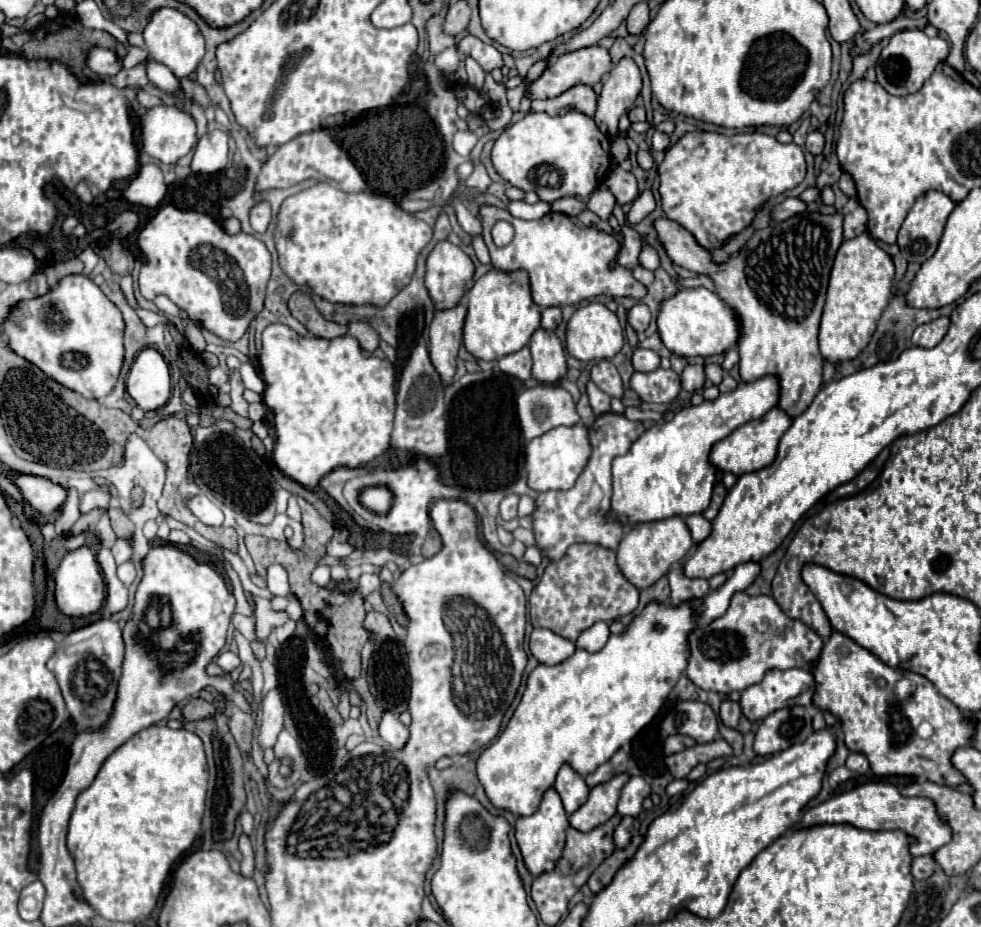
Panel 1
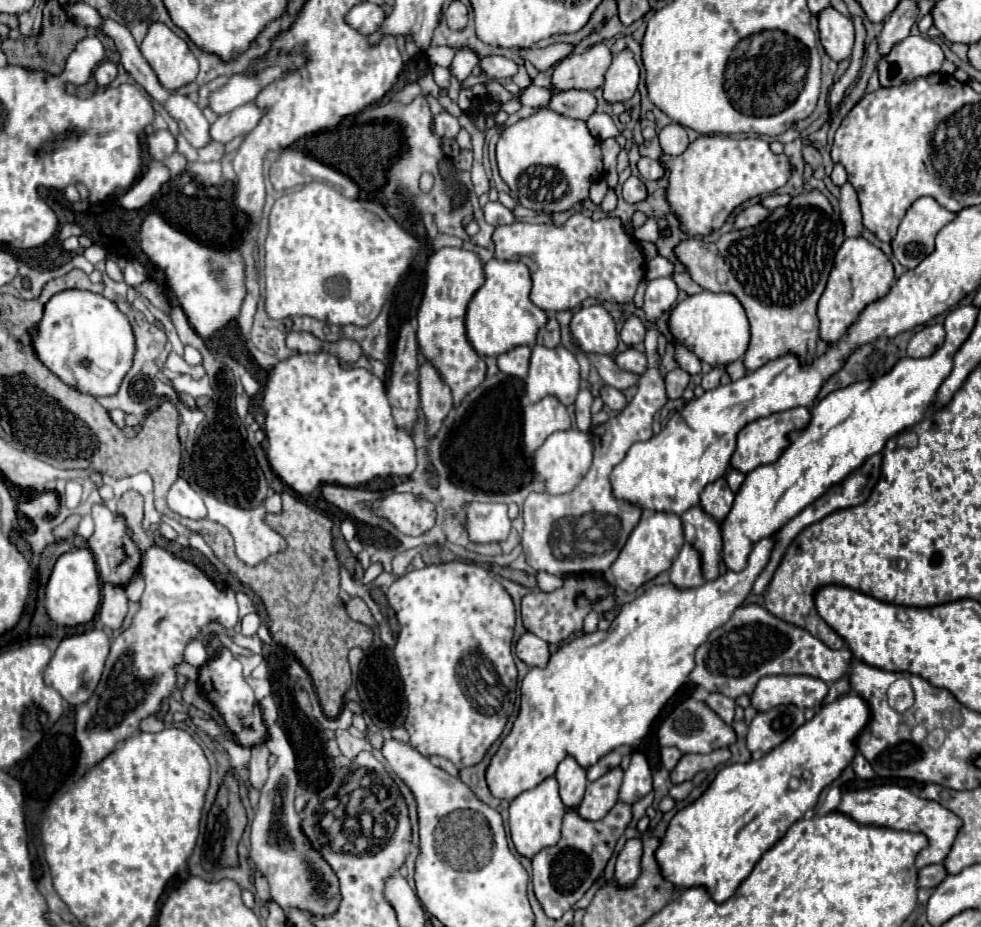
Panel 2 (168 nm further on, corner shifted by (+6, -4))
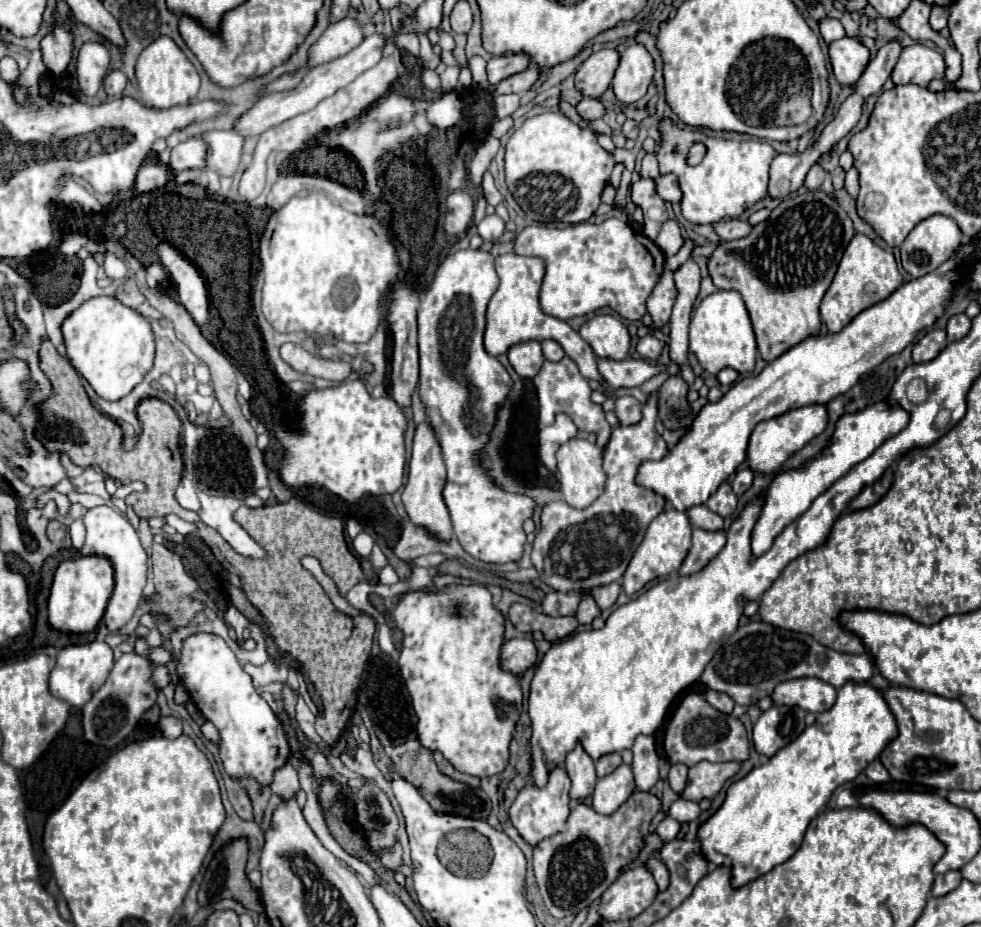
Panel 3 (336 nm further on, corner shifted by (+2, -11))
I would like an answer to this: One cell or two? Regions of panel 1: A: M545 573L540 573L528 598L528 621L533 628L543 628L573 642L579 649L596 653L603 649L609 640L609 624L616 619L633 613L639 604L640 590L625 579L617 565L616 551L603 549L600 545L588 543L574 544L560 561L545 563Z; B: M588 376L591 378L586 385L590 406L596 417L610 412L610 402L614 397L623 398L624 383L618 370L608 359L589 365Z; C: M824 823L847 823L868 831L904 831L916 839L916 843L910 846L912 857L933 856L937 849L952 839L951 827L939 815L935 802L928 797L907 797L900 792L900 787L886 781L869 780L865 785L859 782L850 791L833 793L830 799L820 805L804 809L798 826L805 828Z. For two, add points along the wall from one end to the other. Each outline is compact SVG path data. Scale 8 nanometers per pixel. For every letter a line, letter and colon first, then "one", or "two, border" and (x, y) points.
A: two, border (608, 624), (604, 620), (597, 620), (576, 639), (575, 643)
B: two, border (589, 380), (592, 380), (612, 397)
C: one

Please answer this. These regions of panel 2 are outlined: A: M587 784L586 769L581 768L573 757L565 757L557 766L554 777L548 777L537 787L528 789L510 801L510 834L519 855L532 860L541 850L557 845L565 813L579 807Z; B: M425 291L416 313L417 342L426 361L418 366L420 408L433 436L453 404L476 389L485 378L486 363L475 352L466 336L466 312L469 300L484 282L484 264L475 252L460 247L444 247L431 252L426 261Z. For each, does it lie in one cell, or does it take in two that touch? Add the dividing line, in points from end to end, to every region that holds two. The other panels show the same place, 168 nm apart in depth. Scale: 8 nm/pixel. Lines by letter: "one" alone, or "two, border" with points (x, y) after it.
A: two, border (554, 776), (559, 798), (566, 810)
B: two, border (426, 360), (434, 366), (450, 389), (454, 403)

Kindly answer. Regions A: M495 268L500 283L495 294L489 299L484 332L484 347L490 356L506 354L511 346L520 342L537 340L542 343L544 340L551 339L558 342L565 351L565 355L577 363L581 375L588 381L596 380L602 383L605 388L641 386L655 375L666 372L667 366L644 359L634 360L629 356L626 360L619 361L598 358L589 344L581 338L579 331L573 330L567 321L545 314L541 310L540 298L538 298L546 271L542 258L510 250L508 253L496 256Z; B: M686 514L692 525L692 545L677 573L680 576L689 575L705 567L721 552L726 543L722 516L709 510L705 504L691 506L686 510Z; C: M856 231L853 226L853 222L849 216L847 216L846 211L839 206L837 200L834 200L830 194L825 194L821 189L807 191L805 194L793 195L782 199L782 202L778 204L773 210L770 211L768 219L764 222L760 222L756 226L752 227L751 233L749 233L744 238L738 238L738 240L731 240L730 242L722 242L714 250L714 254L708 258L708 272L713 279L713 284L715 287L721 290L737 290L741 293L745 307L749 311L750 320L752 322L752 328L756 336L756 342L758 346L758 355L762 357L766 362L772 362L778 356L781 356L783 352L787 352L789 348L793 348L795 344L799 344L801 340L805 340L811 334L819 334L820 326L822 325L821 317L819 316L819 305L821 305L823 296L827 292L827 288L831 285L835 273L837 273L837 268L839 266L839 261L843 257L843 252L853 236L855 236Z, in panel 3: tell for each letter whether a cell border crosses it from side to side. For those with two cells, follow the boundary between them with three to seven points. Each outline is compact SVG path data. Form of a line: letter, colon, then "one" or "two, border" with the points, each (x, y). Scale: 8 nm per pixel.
A: two, border (596, 357), (597, 373), (603, 383)
B: two, border (692, 527), (696, 526), (710, 530), (722, 529)
C: one

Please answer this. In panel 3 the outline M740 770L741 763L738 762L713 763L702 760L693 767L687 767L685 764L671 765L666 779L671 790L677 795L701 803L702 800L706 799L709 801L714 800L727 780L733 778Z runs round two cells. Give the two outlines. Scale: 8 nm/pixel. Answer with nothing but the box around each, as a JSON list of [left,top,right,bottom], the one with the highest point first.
[[680,760,741,803],[666,764,688,795]]

